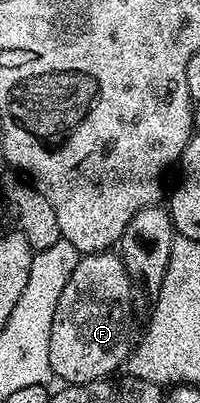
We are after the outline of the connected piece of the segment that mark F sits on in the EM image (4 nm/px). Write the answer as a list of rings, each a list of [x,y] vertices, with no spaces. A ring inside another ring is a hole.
[[[109,249],[99,251],[93,255],[81,255],[78,265],[74,265],[74,273],[70,273],[70,281],[66,281],[66,289],[62,289],[62,297],[58,297],[58,309],[54,309],[54,325],[50,325],[50,365],[52,366],[52,374],[58,380],[68,385],[78,383],[93,383],[95,379],[107,379],[113,373],[125,366],[129,355],[132,353],[134,346],[134,335],[132,339],[132,295],[134,296],[134,288],[130,277],[124,268],[124,260],[120,258],[115,250]]]

